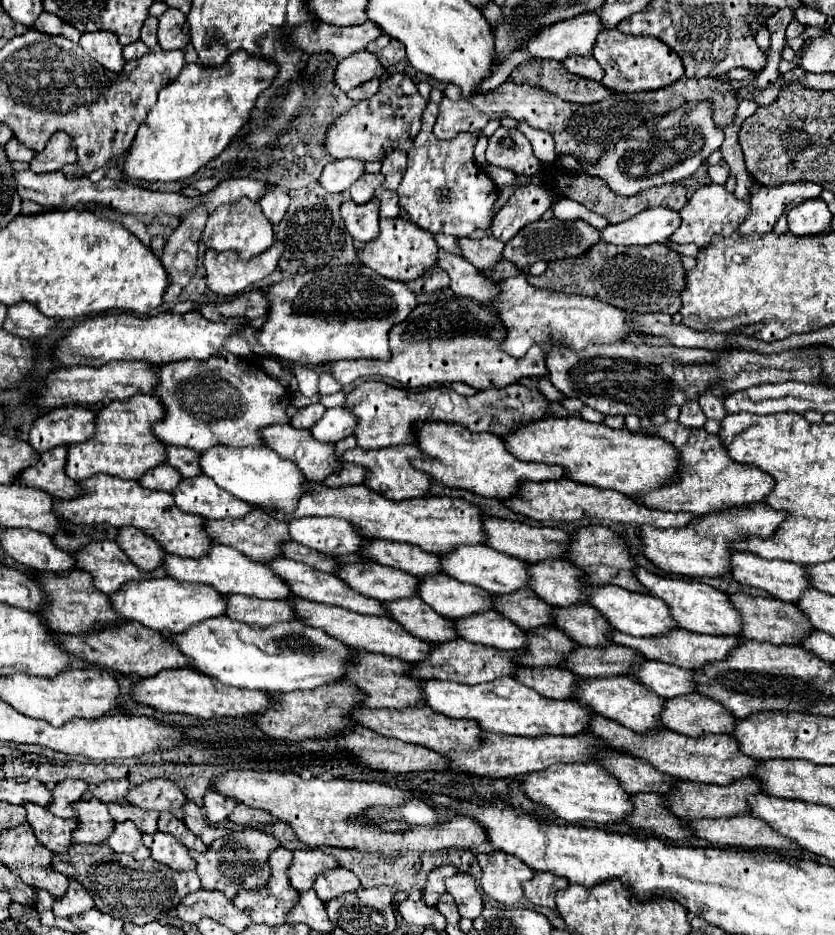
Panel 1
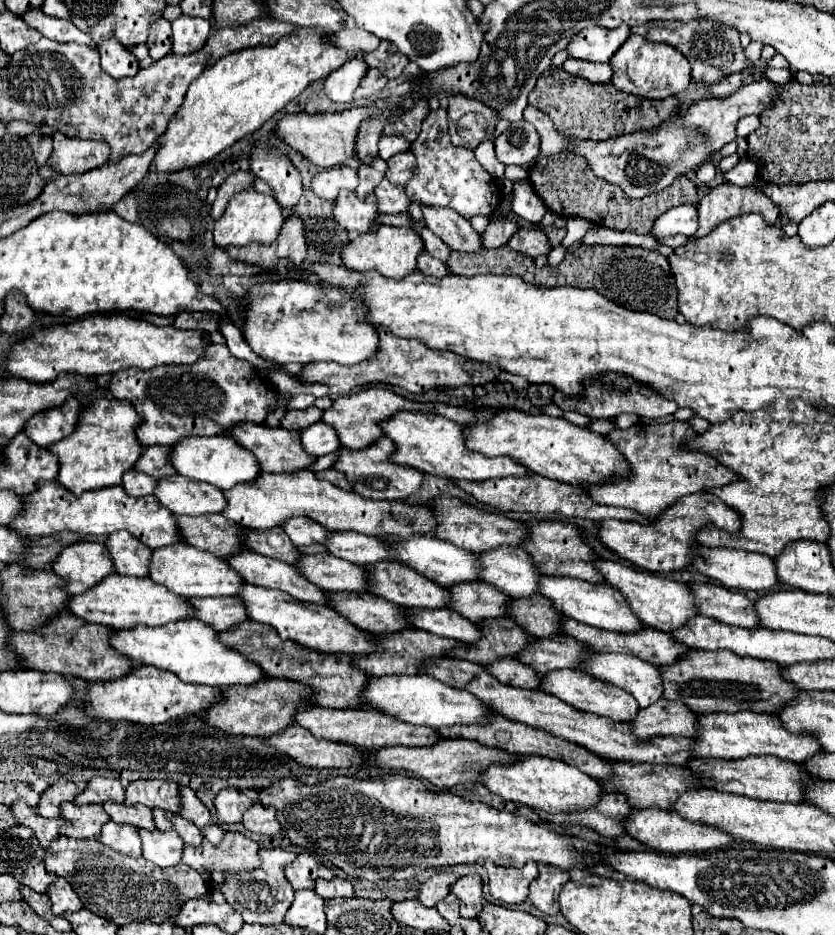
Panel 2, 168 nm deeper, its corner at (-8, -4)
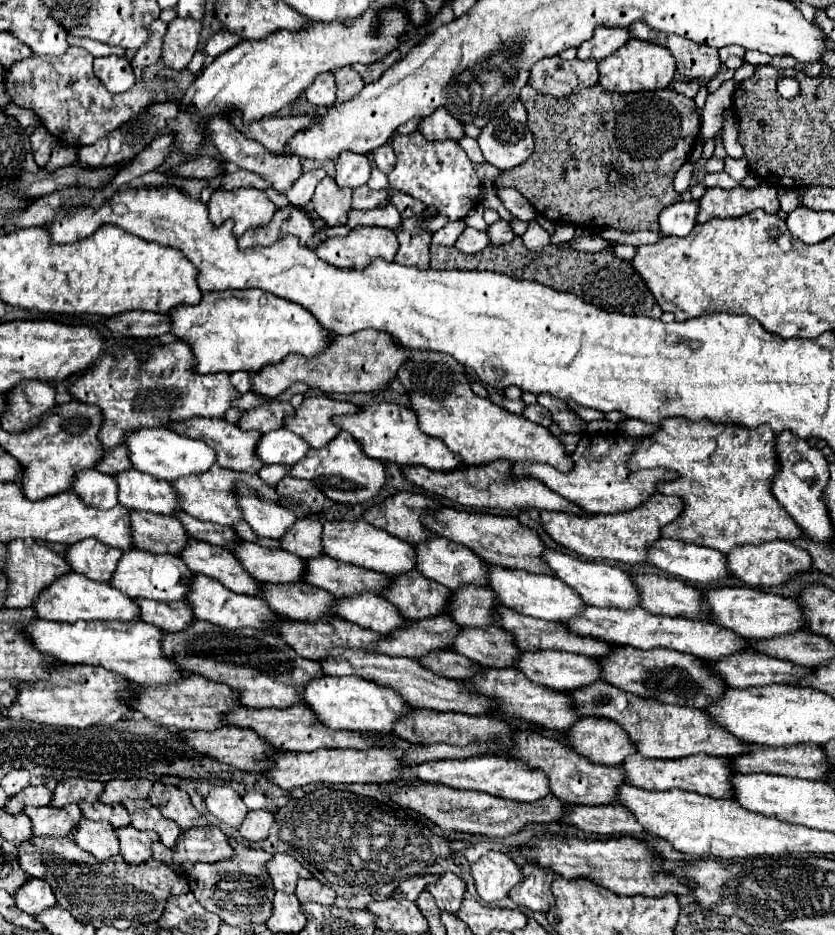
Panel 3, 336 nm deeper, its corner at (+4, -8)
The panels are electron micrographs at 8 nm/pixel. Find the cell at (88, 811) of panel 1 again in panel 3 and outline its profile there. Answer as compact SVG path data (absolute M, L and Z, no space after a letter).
M68 804L62 808L42 806L42 808L24 808L32 820L34 836L68 836L74 832L74 824L82 818L78 804Z

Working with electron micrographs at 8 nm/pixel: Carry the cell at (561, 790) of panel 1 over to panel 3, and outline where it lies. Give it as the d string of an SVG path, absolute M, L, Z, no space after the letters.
M476 756L466 760L424 762L416 768L416 776L422 782L438 782L450 788L488 792L492 796L500 796L500 798L516 800L516 802L534 802L550 794L546 774L534 772L526 768L526 764L518 764L518 760L502 760L502 756Z

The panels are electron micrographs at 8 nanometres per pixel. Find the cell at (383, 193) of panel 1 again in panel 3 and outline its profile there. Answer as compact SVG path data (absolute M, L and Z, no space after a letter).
M358 186L352 190L352 208L358 210L376 208L382 200L390 200L388 190L370 190L368 186Z

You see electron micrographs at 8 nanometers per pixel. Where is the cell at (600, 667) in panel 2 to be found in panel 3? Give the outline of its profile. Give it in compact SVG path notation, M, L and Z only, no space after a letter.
M558 650L522 652L514 664L530 682L552 690L574 690L600 678L596 658L586 658Z

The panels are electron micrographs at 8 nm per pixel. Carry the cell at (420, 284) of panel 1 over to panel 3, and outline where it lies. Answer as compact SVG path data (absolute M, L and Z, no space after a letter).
M426 206L426 210L414 218L404 218L398 228L394 228L394 234L398 236L398 252L394 256L394 262L404 264L404 266L418 266L418 268L428 268L430 266L430 242L432 242L432 232L422 228L422 222L436 218L438 210L434 206Z

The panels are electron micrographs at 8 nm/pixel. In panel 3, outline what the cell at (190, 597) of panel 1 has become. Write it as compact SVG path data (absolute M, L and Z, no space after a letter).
M68 572L60 580L54 580L48 588L44 588L32 604L36 616L44 620L56 622L74 622L74 620L134 620L138 618L138 610L134 608L134 600L122 596L116 588L110 588L108 582L94 582L82 574Z

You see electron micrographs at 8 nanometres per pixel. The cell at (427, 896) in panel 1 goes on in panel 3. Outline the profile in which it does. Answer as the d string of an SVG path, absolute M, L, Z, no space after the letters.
M432 874L408 878L408 880L404 880L404 882L398 886L398 892L400 892L402 898L406 898L406 900L416 900L418 894L420 894L430 882L434 882L436 878L438 878L438 876L432 876Z

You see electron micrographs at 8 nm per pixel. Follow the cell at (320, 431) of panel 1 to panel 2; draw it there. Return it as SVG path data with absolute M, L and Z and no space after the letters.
M324 422L312 424L310 428L302 430L300 440L302 440L302 446L306 448L306 452L310 452L314 456L324 456L324 454L340 448L338 432Z

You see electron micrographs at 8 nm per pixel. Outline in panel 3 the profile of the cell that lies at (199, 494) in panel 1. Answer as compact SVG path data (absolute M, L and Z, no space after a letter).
M134 468L116 474L114 480L118 482L118 502L130 510L148 510L164 516L180 510L174 490L166 480L156 480Z

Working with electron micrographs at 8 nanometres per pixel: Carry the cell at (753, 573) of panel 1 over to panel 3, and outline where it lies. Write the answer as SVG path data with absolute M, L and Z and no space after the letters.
M658 538L652 542L646 550L646 560L666 574L698 584L712 584L730 576L722 552L672 538Z

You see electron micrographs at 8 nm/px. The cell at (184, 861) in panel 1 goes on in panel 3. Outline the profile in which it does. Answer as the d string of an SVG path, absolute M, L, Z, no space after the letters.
M124 826L124 828L116 828L114 830L118 840L120 840L120 856L126 862L136 862L140 864L142 860L148 860L152 856L152 842L158 840L156 832L150 830L136 830L132 826Z

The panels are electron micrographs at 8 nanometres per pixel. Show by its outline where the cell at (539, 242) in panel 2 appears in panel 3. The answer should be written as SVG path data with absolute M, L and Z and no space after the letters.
M498 220L498 222L490 224L486 234L490 236L490 244L494 244L494 246L508 244L514 238L514 232L512 232L512 228L510 228L510 224L506 220Z

